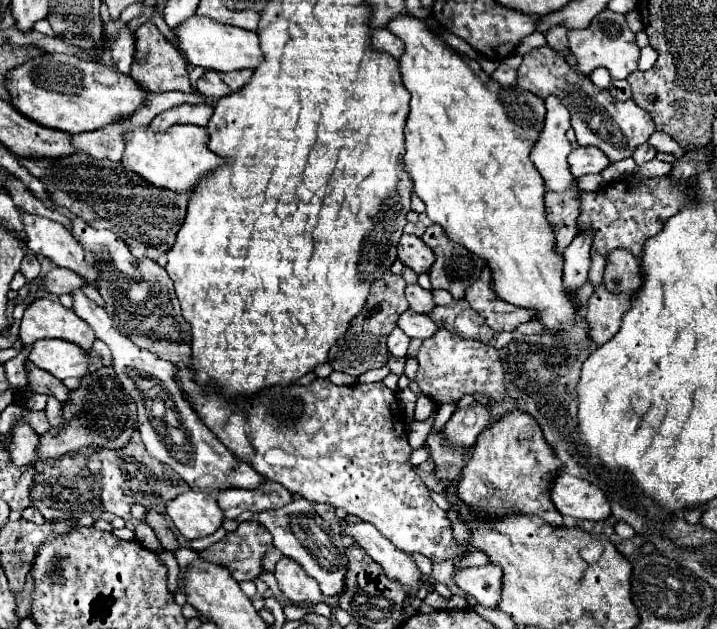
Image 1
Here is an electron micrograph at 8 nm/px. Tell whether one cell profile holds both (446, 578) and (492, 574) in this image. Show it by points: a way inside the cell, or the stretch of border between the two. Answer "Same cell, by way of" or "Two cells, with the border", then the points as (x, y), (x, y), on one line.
Two cells, with the border (455, 570), (455, 573), (453, 574), (453, 582), (456, 582), (456, 585), (459, 588), (461, 588), (461, 590), (464, 590), (468, 594), (468, 596)

